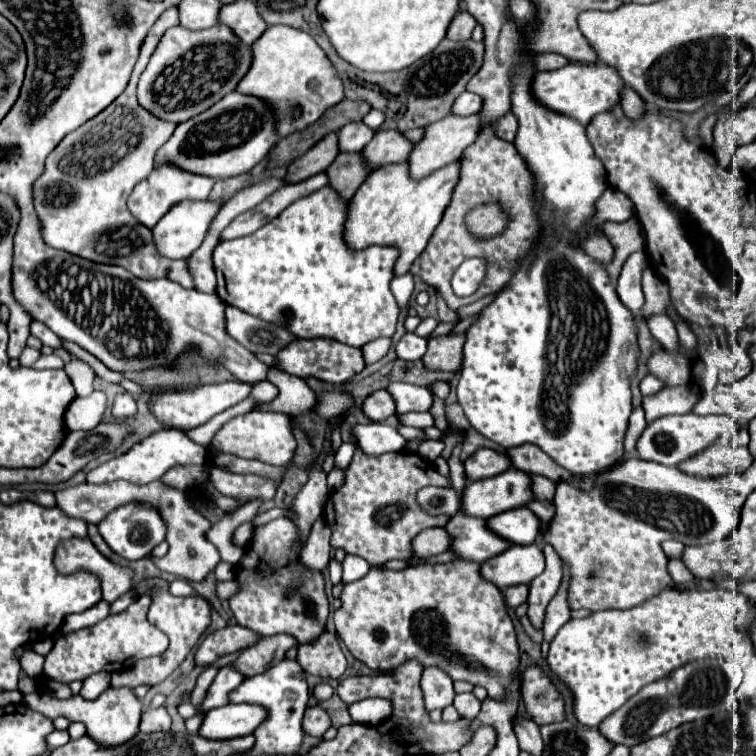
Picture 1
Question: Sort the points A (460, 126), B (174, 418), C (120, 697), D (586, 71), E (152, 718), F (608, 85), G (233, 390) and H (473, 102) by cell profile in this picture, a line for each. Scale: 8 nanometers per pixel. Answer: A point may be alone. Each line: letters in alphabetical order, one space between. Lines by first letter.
A
B G
C
D F
E
H

